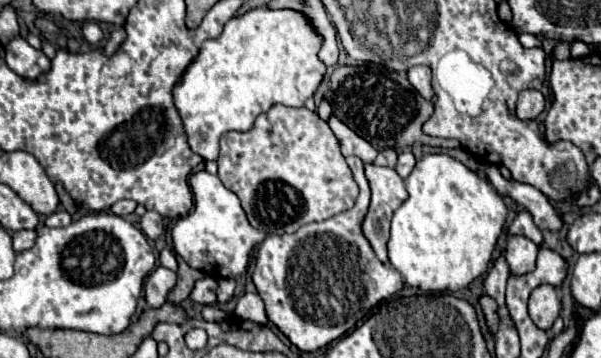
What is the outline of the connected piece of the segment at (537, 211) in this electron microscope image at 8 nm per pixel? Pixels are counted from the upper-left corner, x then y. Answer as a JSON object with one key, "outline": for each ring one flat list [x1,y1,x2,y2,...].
{"outline":[[485,165,485,171,487,171,487,177,489,177,489,183,495,187,495,191,499,195,507,195,511,197,513,201,517,201,521,207,525,207,525,211,531,213,535,225,545,231,559,231,561,229,561,217,557,215,557,211,553,209,553,205,547,201,547,197,527,185,527,183,519,183,515,179,503,179,499,173,497,173,497,167,495,165]]}

